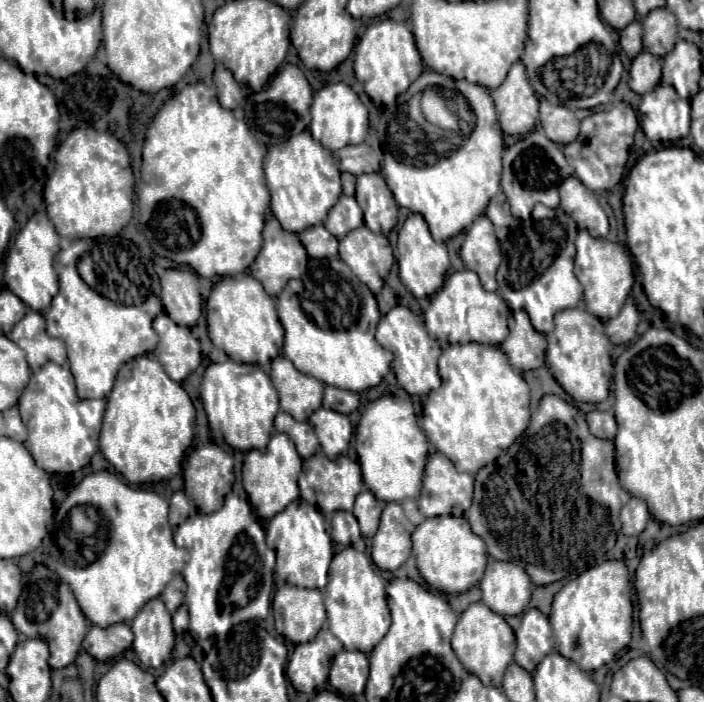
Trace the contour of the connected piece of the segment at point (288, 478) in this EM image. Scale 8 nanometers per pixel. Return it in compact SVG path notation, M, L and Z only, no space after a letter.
M274 434L264 450L250 450L244 458L244 468L242 468L242 484L244 490L248 492L248 500L254 508L254 512L270 520L278 512L282 512L292 500L300 496L298 490L298 476L302 472L302 458L296 452L296 446L288 436L284 434Z

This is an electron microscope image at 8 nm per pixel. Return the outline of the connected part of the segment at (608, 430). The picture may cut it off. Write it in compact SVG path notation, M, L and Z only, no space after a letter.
M592 410L586 414L586 422L590 426L590 432L598 438L614 438L616 436L616 420L614 420L612 412Z

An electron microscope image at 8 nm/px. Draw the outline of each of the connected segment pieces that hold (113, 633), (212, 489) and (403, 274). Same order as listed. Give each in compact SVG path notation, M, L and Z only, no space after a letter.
M118 622L108 628L92 626L82 644L82 648L96 660L116 658L130 646L132 646L132 630L126 622Z
M213 442L189 451L184 465L184 492L190 500L194 500L200 512L214 512L224 502L224 496L230 492L234 482L233 467L232 455Z
M410 214L398 232L398 266L400 266L400 280L402 284L420 300L432 296L444 282L446 270L450 266L446 244L434 242L430 236L428 224L420 214Z

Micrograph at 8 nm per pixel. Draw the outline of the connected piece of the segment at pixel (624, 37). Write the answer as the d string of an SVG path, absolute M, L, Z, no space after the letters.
M638 20L620 30L620 46L628 58L634 58L642 52L642 24Z

